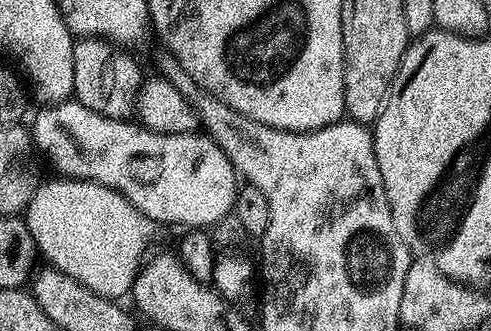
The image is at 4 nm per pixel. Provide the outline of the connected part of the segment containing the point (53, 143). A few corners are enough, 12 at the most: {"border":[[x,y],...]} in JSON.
{"border":[[73,98],[33,147],[158,226],[218,226],[240,177],[209,136],[160,134]]}

